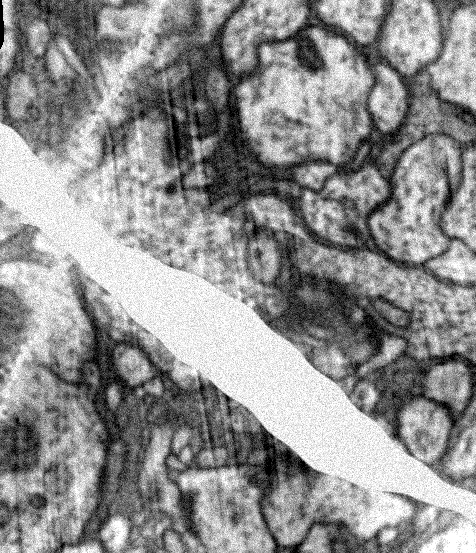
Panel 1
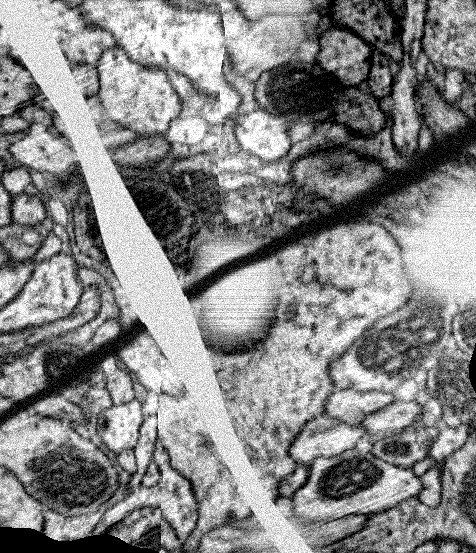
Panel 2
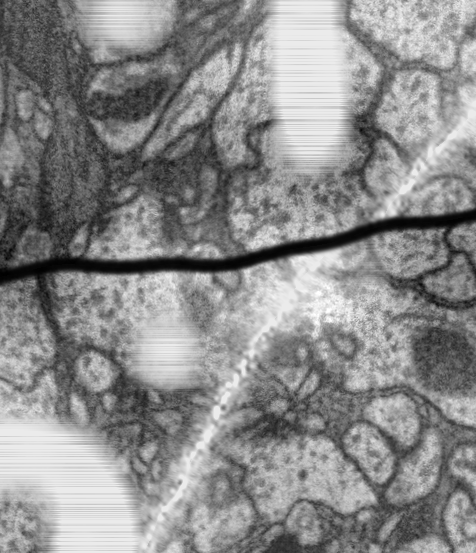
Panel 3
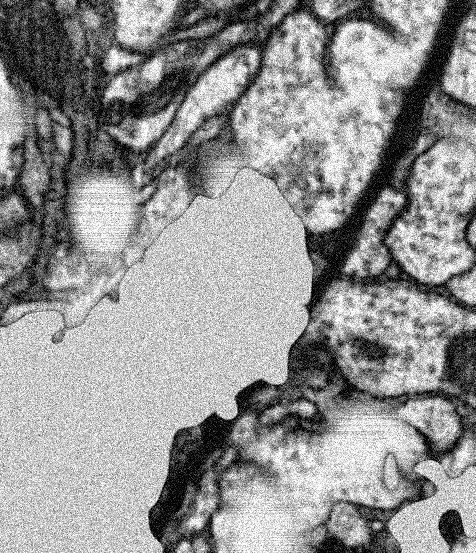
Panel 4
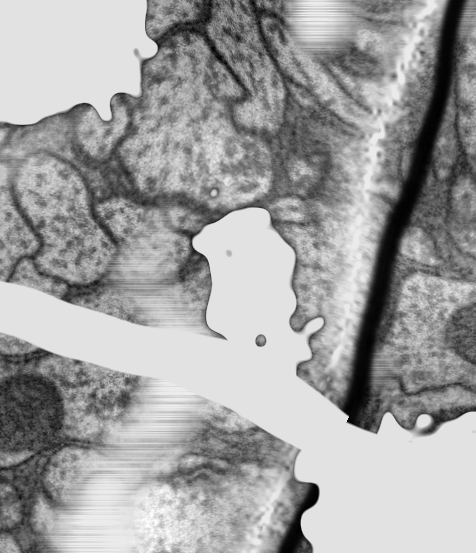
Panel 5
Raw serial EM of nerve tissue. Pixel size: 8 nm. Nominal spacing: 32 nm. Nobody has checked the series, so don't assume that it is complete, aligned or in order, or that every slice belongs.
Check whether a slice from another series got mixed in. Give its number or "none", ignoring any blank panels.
2

